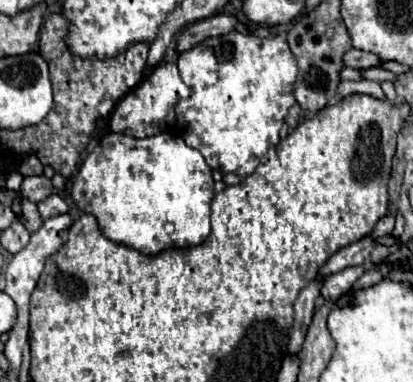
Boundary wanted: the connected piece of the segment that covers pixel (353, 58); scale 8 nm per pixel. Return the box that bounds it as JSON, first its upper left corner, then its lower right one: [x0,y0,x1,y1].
[342,48,380,68]

